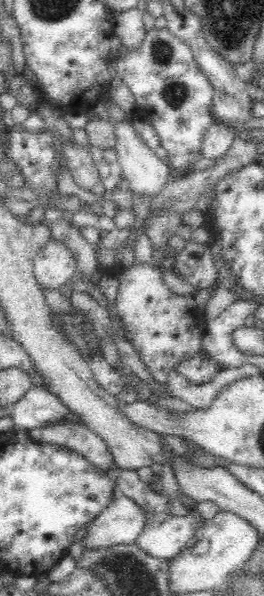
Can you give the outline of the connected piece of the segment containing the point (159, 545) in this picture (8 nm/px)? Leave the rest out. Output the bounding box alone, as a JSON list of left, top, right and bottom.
[110,461,203,561]

